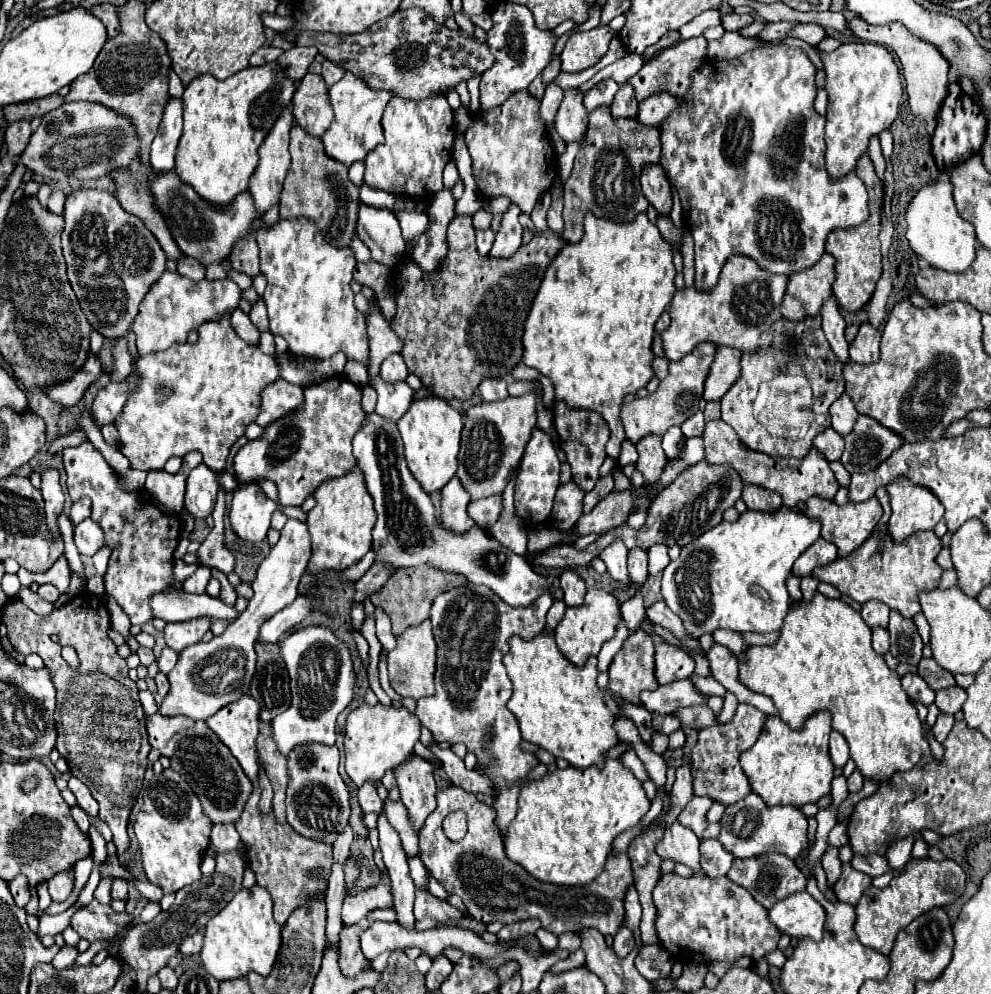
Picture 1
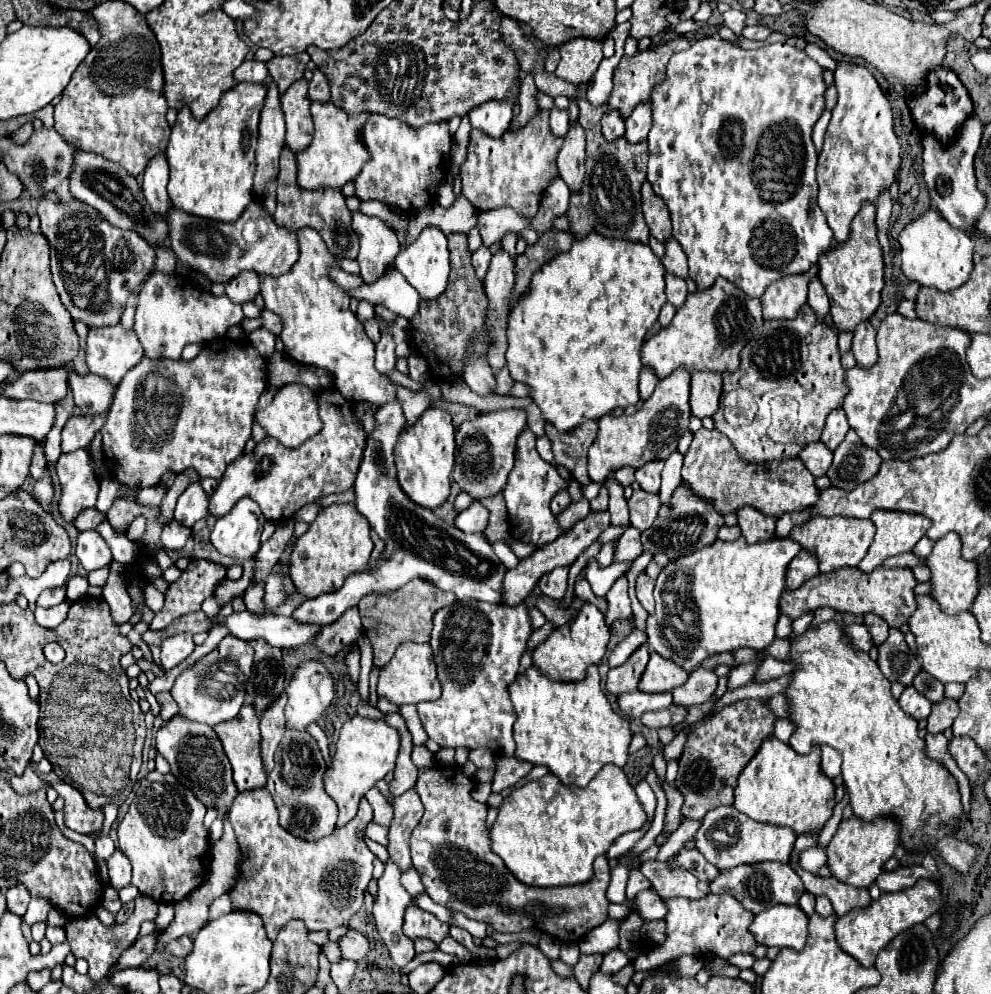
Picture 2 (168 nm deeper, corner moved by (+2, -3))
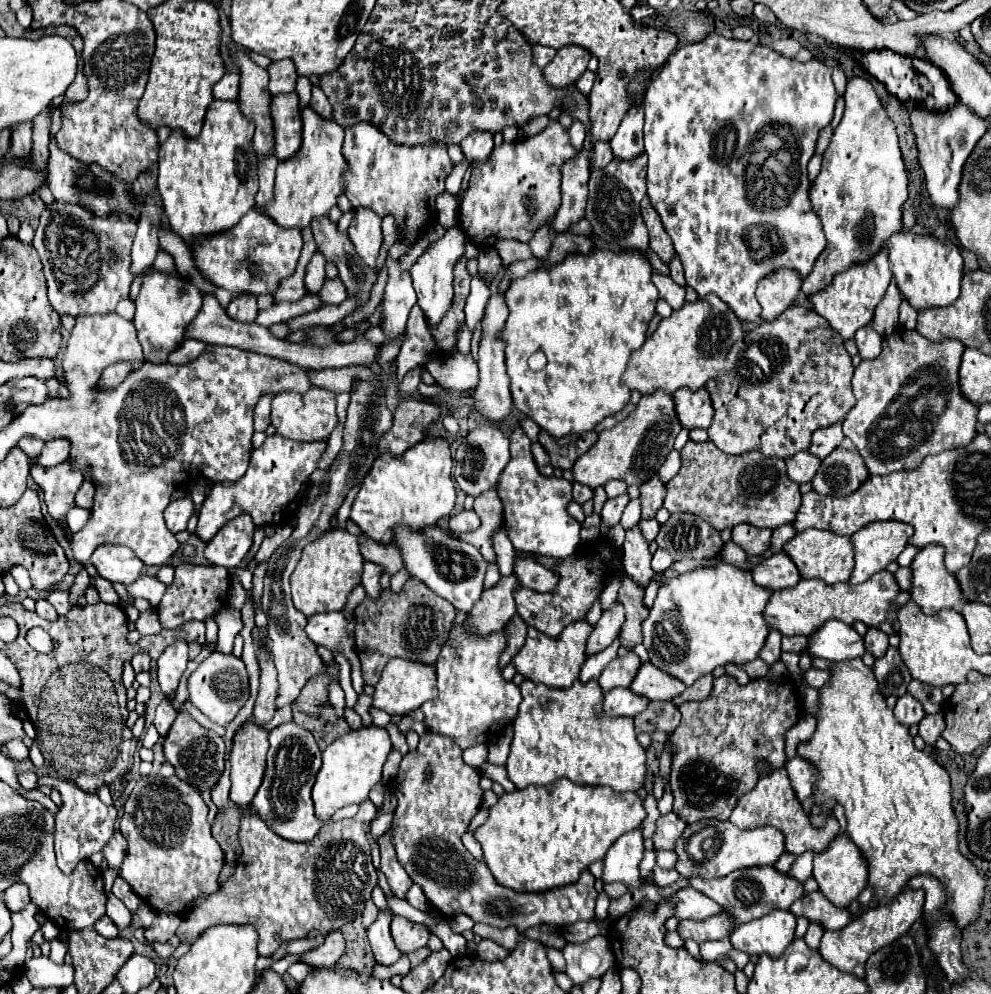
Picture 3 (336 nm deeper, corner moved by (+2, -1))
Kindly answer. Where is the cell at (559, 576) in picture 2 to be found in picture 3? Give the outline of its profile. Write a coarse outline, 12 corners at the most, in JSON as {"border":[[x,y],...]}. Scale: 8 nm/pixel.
{"border":[[516,553],[514,575],[522,587],[554,589],[558,575],[536,557]]}

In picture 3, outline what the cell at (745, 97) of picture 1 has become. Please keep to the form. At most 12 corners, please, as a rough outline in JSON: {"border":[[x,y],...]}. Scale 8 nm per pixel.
{"border":[[710,33],[646,89],[686,283],[760,319],[826,247],[822,61]]}

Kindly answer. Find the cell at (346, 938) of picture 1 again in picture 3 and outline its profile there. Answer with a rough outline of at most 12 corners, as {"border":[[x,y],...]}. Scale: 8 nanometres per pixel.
{"border":[[286,955],[280,961],[274,961],[270,969],[284,975],[292,963],[296,963],[298,955]]}

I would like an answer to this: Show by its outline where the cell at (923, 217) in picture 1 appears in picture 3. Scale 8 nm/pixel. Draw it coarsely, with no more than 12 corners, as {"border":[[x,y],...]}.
{"border":[[888,239],[896,287],[916,311],[958,299],[958,245]]}

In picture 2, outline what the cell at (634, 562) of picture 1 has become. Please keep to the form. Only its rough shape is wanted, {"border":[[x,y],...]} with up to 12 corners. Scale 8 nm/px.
{"border":[[618,577],[606,595],[608,627],[630,617],[628,579]]}

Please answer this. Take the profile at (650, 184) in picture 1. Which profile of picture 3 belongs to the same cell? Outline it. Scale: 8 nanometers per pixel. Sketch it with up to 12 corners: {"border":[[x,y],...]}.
{"border":[[648,197],[642,199],[650,249],[668,265],[674,247]]}

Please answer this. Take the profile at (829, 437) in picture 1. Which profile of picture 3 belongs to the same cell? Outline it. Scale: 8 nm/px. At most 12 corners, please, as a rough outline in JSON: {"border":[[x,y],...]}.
{"border":[[808,451],[786,459],[786,473],[798,485],[814,477],[820,459]]}

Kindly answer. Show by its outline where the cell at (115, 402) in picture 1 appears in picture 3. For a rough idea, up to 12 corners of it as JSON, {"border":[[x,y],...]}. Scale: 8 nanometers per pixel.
{"border":[[66,439],[46,441],[36,465],[54,467],[68,459]]}

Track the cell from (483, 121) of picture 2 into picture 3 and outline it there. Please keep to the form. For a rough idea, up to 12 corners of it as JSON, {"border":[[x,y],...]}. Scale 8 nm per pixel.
{"border":[[472,131],[460,149],[468,163],[486,161],[492,133]]}

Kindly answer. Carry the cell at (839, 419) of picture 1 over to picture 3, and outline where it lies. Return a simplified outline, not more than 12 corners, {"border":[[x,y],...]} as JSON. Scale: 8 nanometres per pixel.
{"border":[[842,425],[818,429],[808,451],[824,459],[844,439]]}

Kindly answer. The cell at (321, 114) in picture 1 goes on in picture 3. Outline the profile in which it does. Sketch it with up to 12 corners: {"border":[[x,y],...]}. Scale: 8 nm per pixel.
{"border":[[298,95],[270,103],[274,155],[284,161],[300,149]]}

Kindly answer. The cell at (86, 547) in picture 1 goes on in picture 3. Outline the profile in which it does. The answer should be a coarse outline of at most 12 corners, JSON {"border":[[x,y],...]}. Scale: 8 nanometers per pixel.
{"border":[[100,545],[92,553],[98,575],[134,583],[144,563],[124,545]]}

